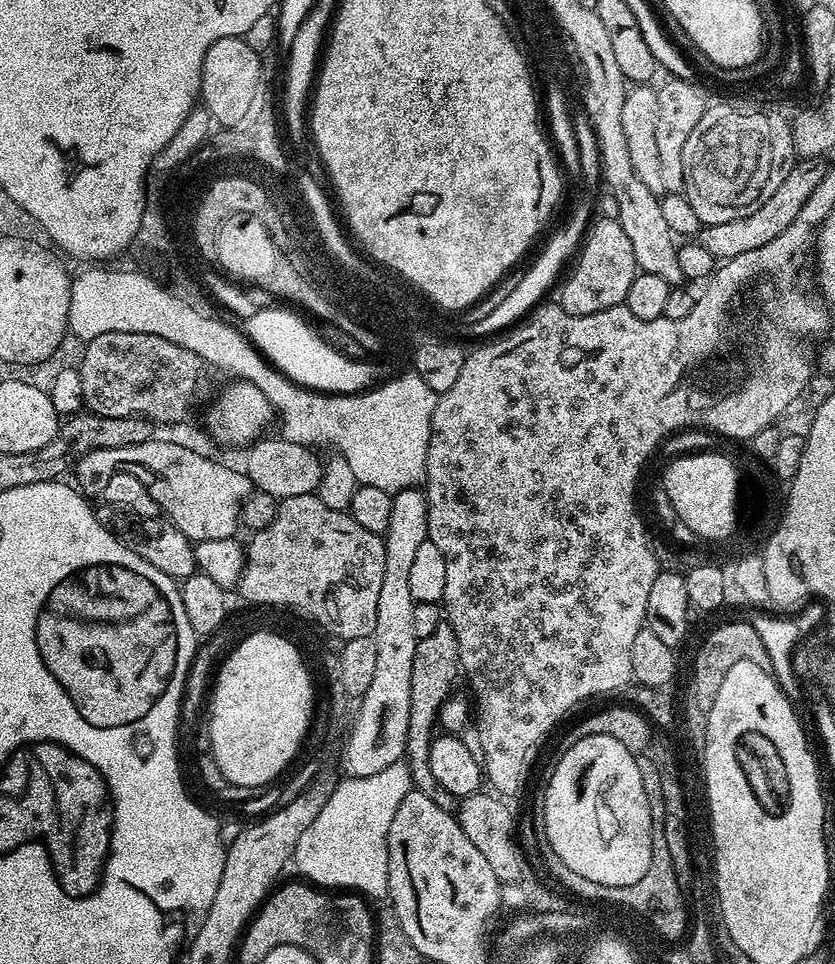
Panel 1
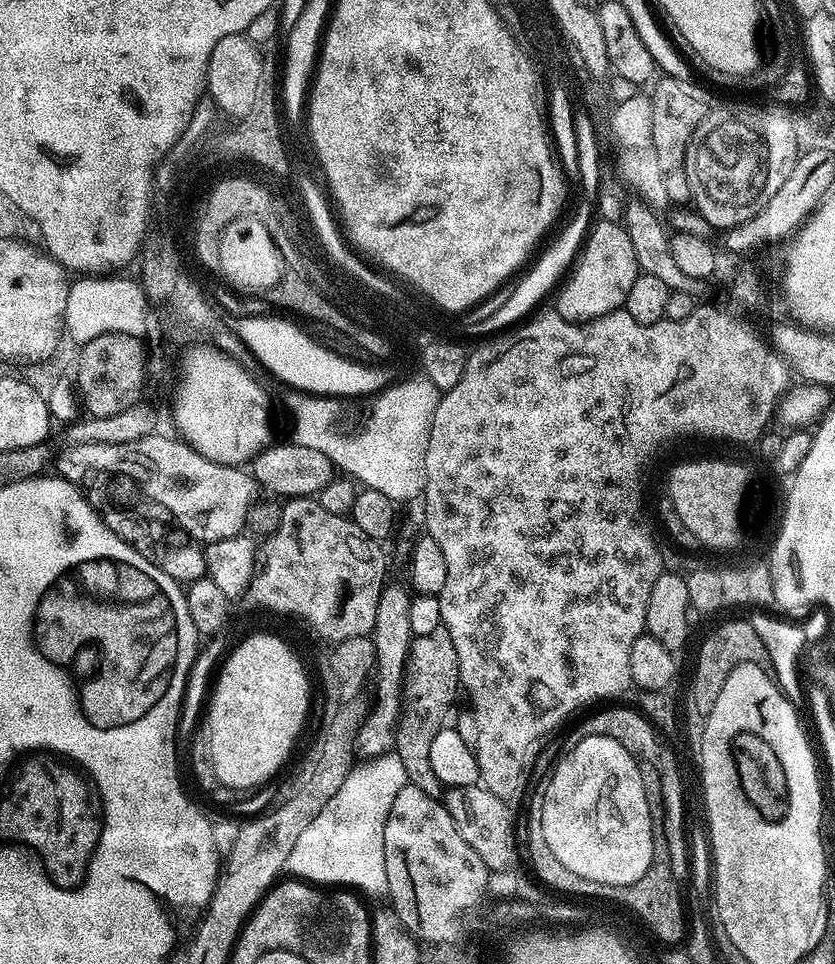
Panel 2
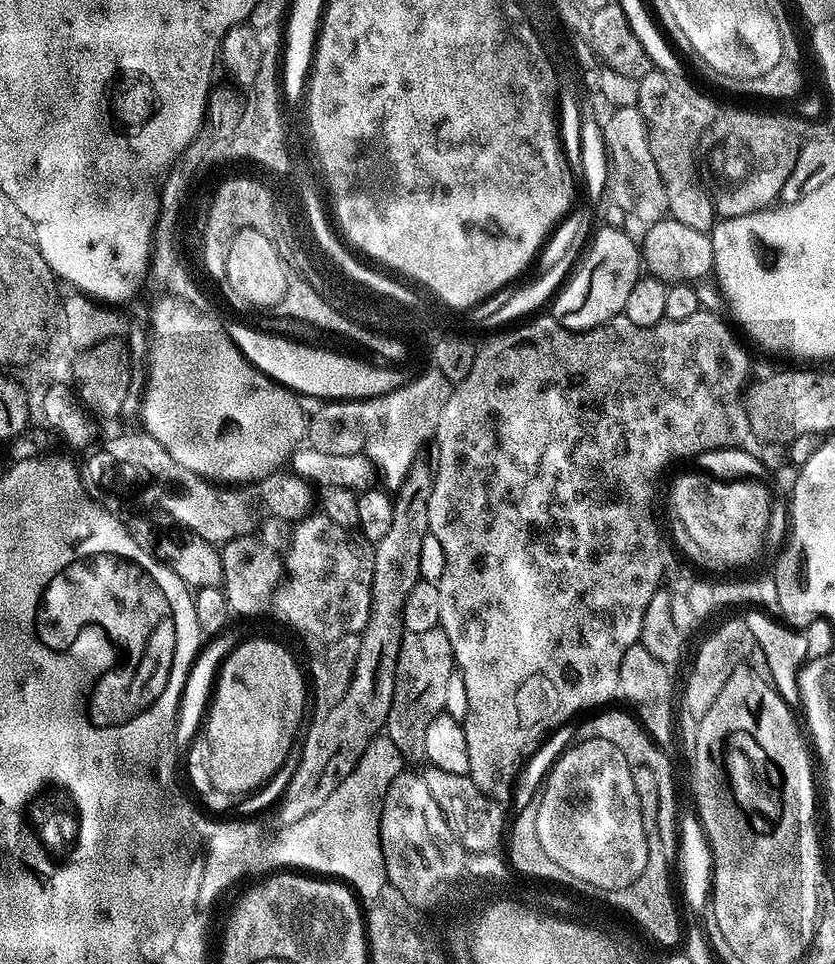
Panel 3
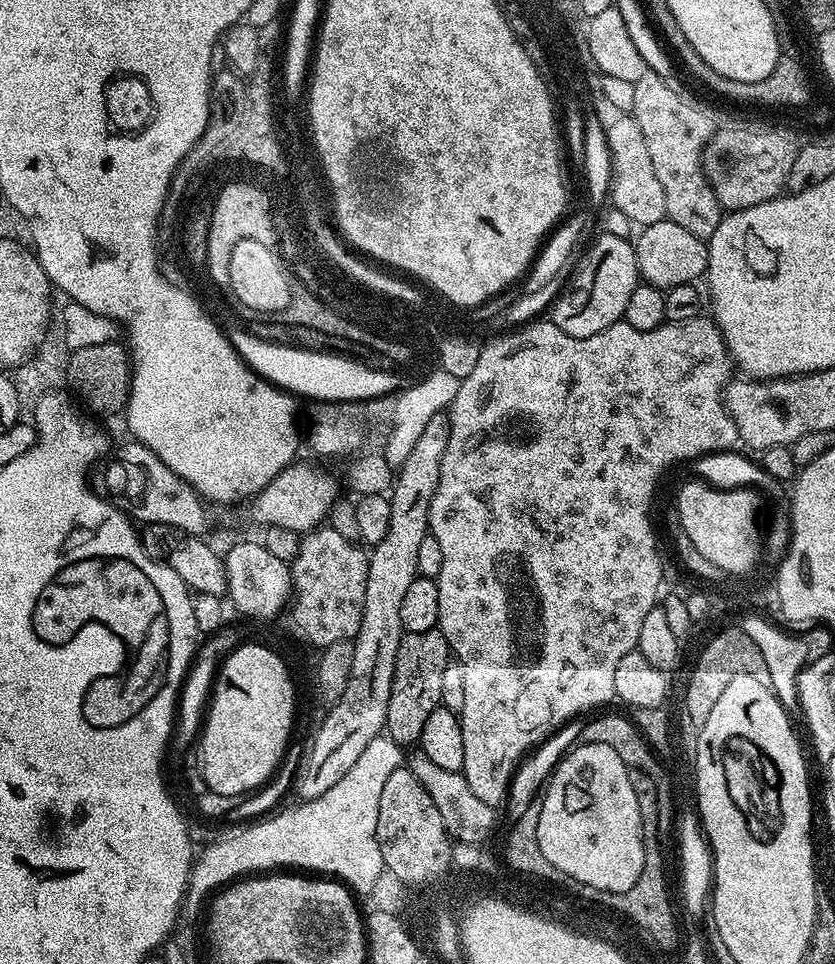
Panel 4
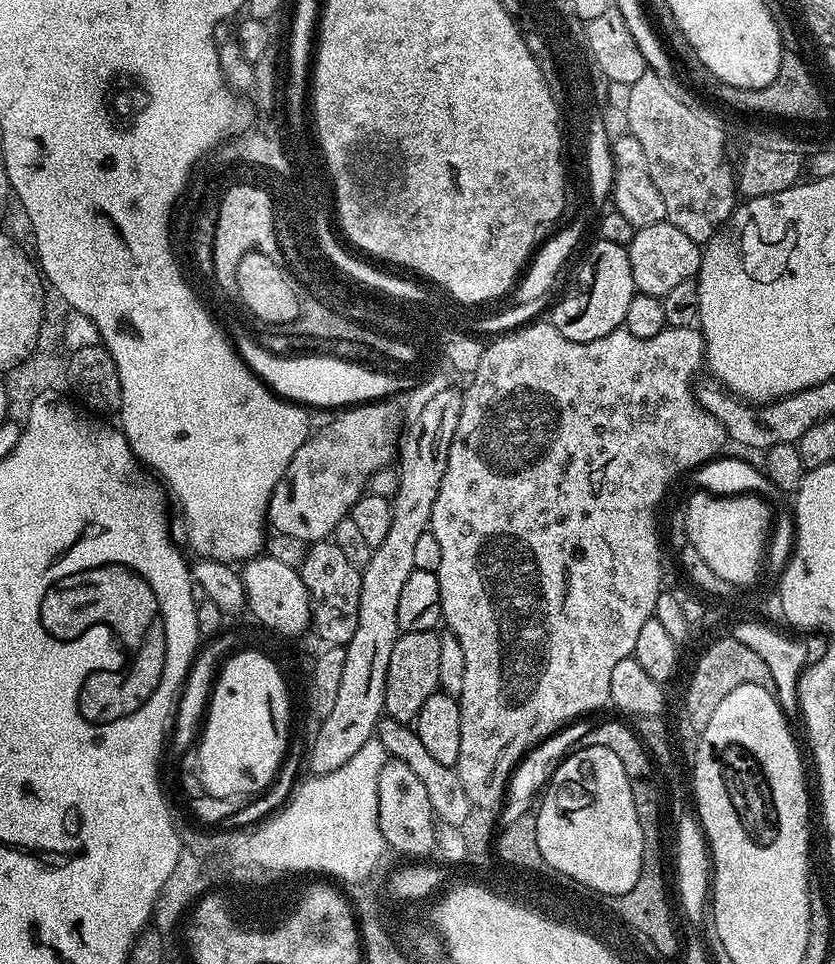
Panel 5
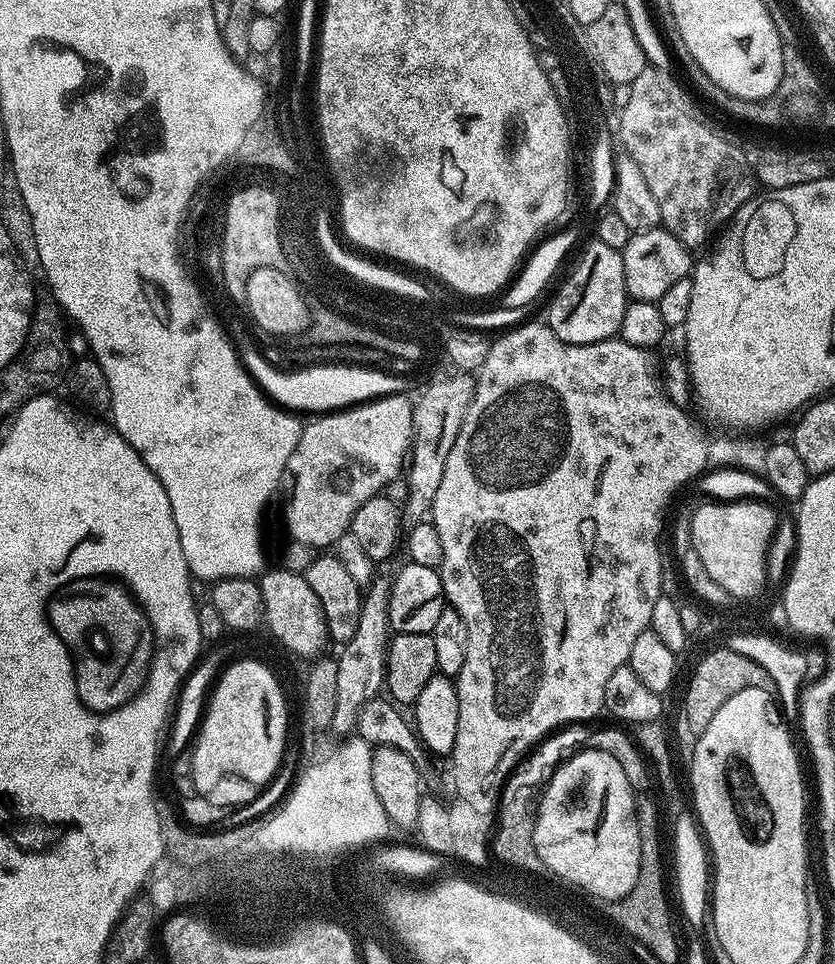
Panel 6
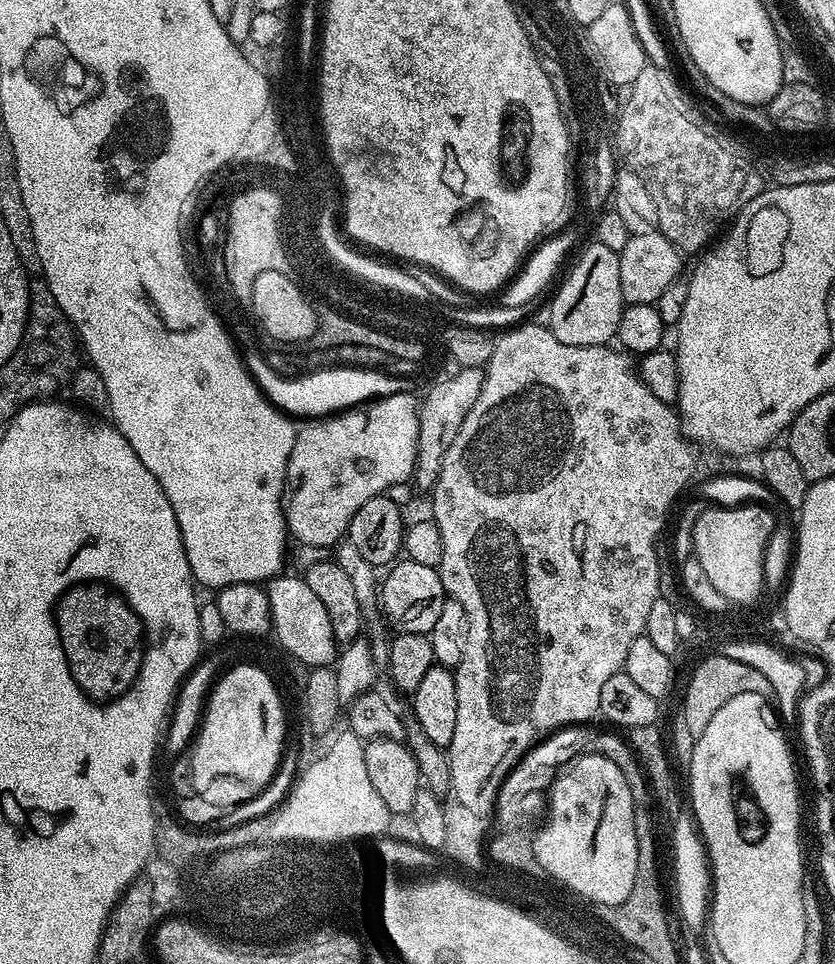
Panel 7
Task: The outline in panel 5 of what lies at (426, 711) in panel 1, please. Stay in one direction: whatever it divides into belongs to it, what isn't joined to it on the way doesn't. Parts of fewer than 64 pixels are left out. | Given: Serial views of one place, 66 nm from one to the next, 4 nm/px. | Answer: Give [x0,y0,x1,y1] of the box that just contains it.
[384,631,440,723]

